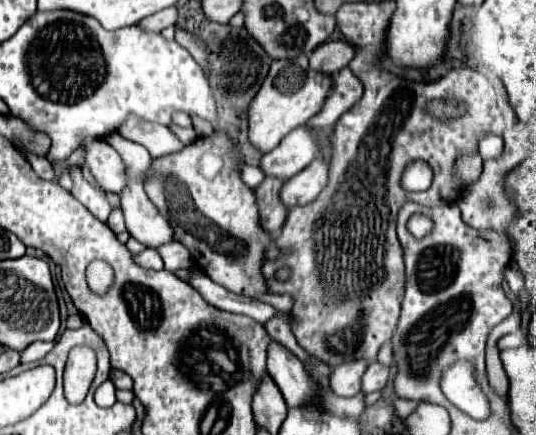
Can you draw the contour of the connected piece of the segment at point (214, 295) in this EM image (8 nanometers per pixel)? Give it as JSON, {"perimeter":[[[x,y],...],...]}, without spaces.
{"perimeter":[[[190,267],[190,277],[188,277],[188,285],[192,285],[206,303],[210,303],[216,309],[224,309],[230,313],[240,313],[240,315],[248,315],[256,321],[266,323],[270,317],[278,315],[276,309],[272,309],[270,305],[264,305],[262,301],[244,297],[244,295],[236,295],[226,291],[224,287],[220,287],[218,283],[214,283],[212,279],[208,279],[200,269]]]}

